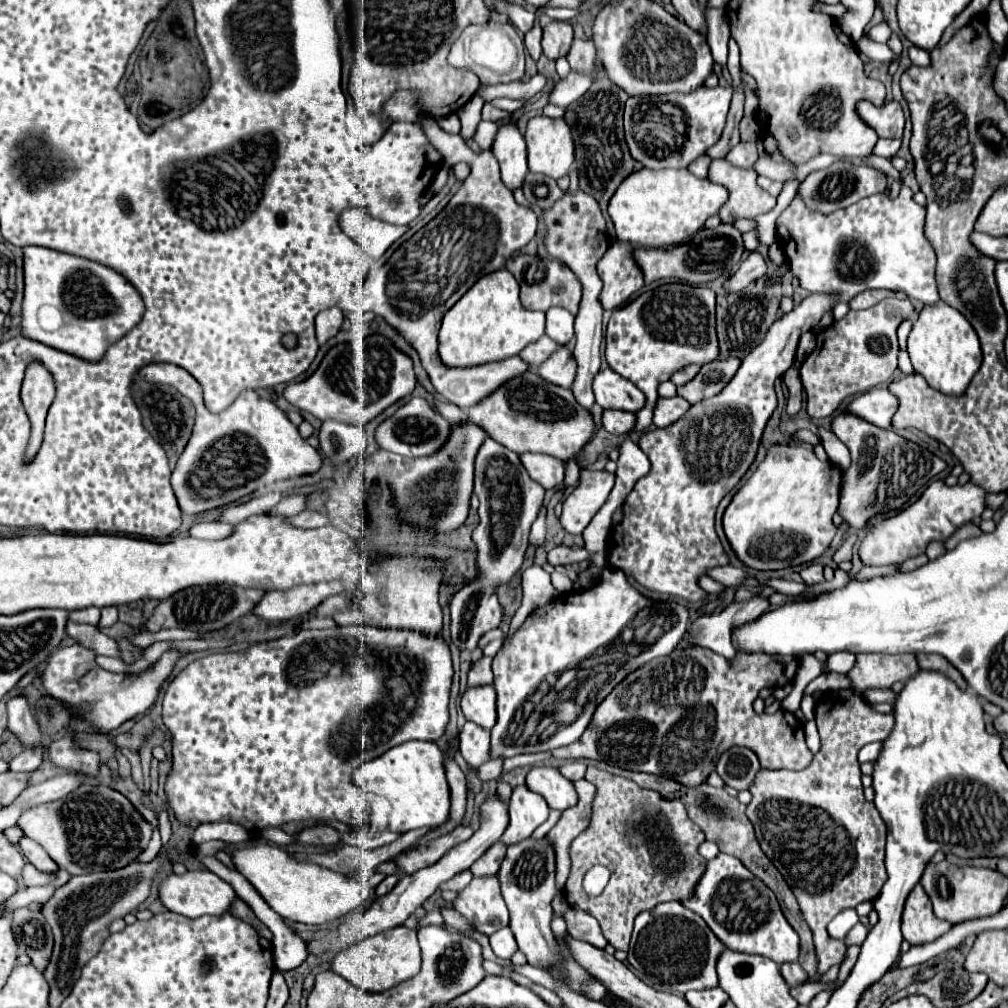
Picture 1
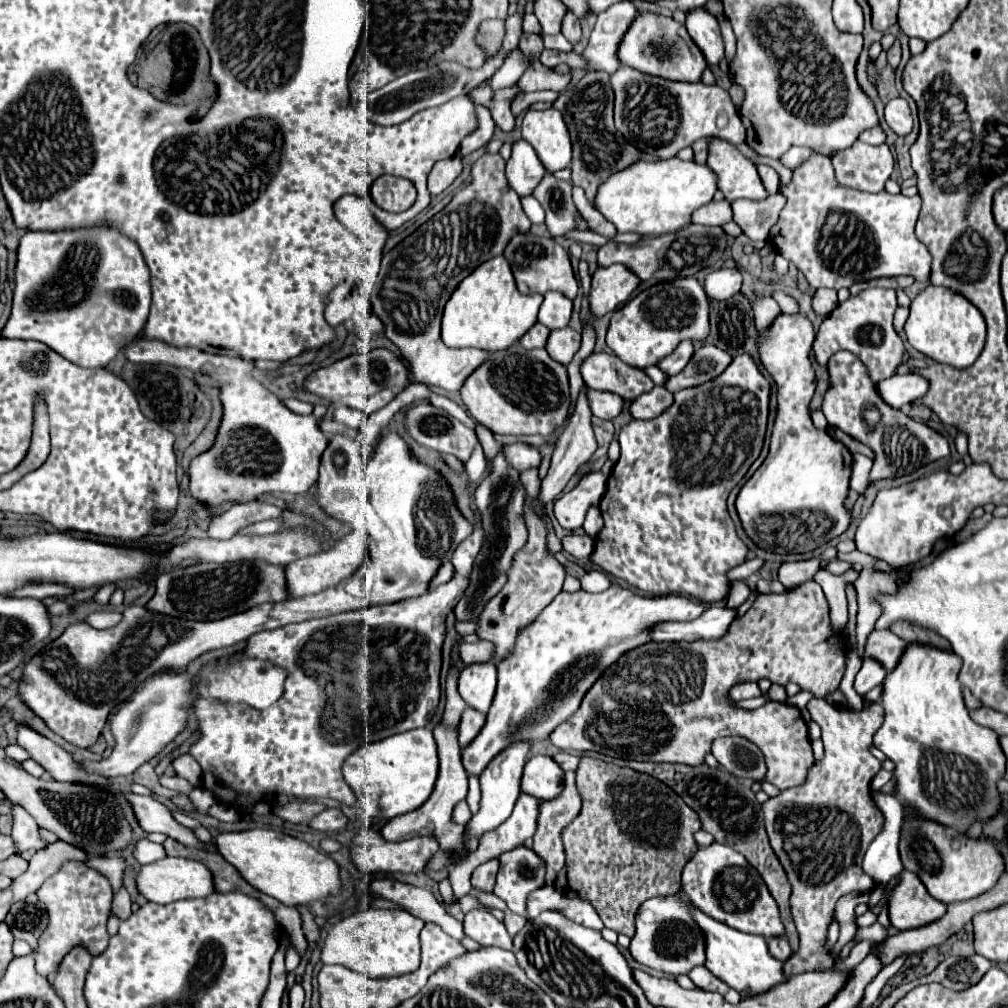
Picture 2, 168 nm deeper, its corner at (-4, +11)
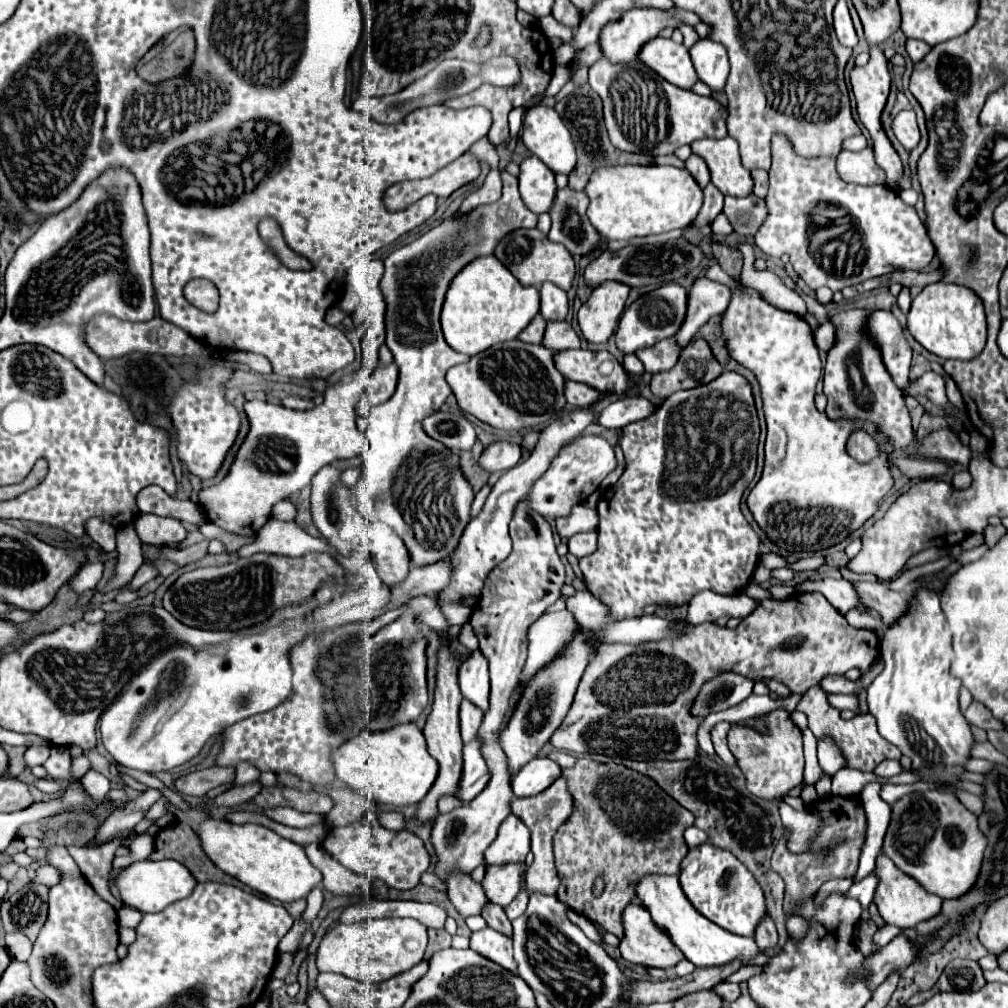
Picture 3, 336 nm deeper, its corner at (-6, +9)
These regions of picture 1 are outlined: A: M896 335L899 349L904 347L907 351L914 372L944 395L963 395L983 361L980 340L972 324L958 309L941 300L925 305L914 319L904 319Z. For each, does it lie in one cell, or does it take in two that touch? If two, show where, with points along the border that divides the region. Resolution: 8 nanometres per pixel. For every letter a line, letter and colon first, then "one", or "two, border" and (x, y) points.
A: two, border (914, 319), (906, 338), (907, 350)

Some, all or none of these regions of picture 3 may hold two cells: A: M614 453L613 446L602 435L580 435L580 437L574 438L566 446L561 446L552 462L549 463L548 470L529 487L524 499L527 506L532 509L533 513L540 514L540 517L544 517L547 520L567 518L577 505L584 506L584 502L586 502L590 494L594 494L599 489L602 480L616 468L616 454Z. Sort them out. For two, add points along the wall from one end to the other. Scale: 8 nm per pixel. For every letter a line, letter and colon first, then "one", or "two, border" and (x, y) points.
A: one

